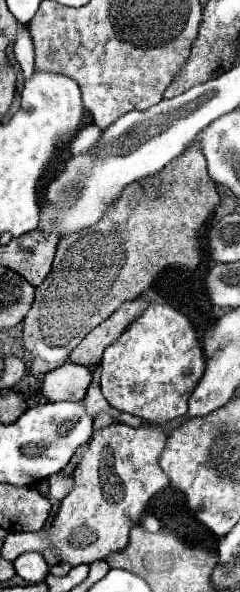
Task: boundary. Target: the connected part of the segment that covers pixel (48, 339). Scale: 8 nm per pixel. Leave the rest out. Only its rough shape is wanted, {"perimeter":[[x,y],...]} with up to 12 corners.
{"perimeter":[[197,147],[61,237],[23,321],[31,373],[169,267],[219,207]]}

